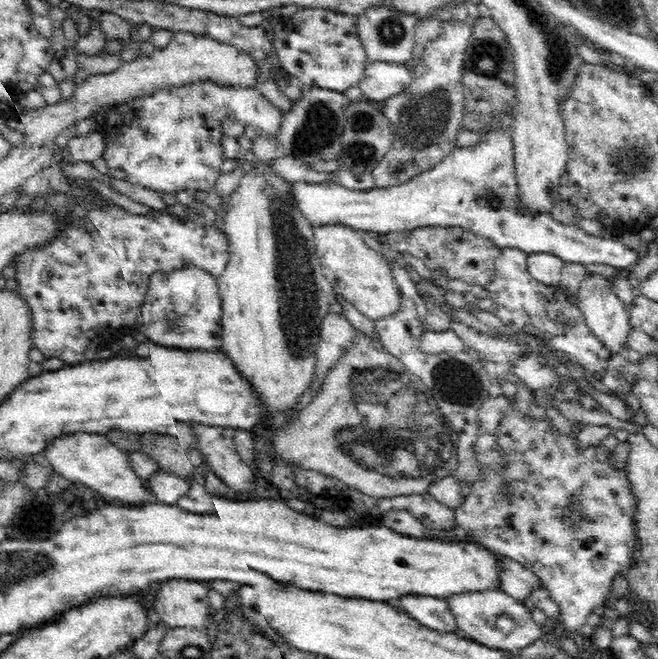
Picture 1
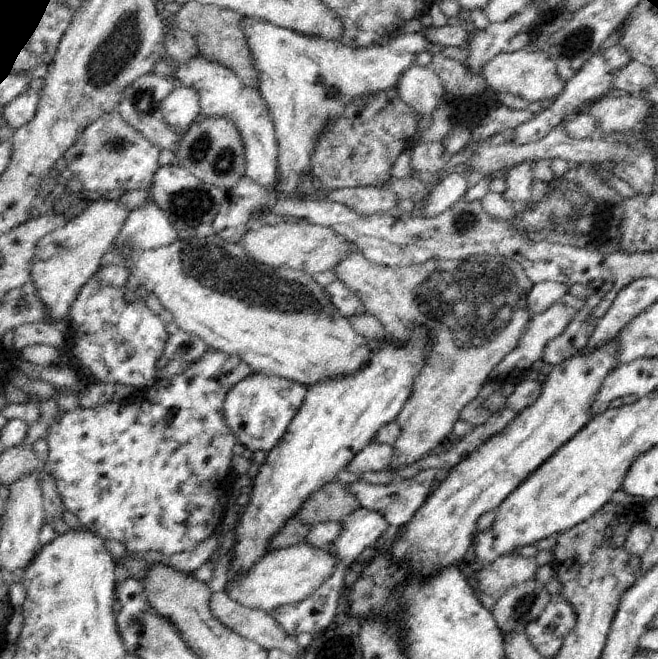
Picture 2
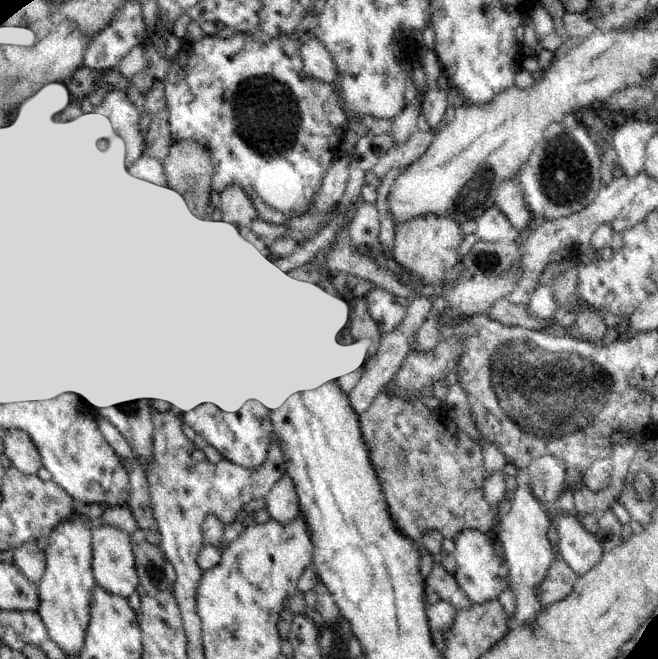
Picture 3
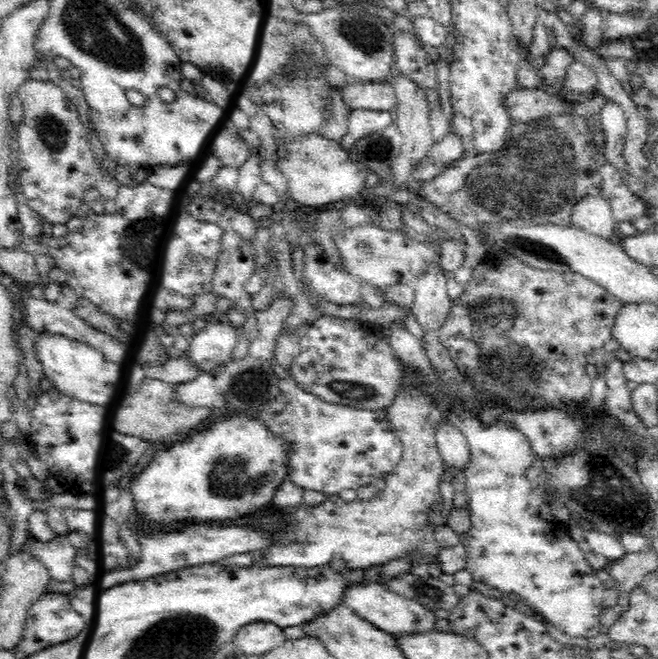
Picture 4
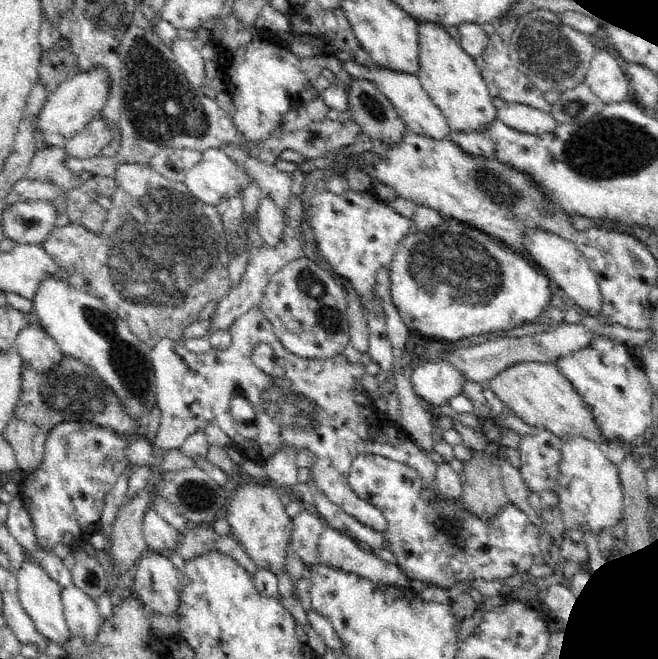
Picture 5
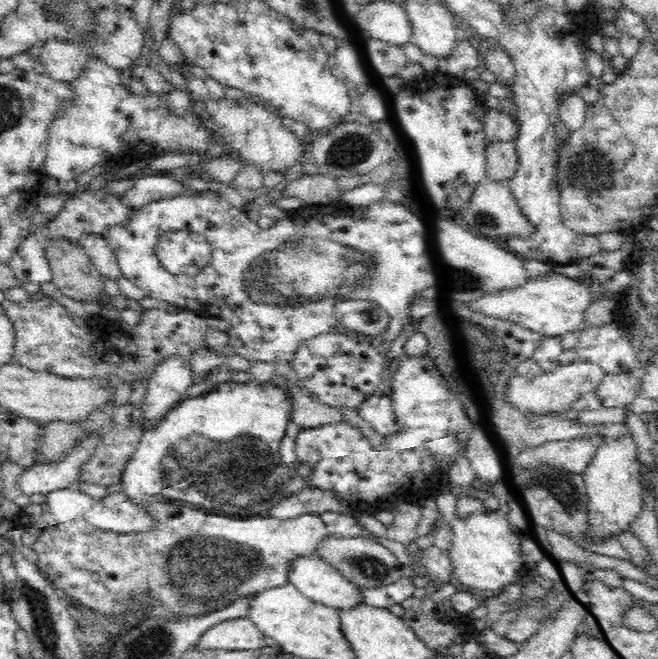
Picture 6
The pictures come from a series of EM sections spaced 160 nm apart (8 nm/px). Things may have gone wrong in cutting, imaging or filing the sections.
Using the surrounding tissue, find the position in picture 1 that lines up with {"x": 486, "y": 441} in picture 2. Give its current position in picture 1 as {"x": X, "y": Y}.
{"x": 283, "y": 517}

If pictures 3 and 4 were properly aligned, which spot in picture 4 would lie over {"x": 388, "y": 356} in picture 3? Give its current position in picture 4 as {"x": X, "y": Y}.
{"x": 404, "y": 282}

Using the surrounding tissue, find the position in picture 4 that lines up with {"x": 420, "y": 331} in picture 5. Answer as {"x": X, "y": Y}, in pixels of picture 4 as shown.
{"x": 247, "y": 400}

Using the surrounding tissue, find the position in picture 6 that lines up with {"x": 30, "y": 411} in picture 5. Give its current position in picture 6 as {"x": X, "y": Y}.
{"x": 502, "y": 171}

